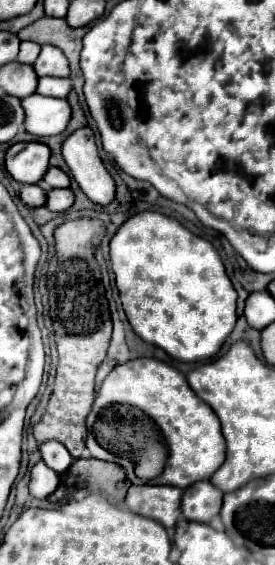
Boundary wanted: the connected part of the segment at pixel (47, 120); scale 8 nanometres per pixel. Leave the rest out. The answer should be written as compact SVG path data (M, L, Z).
M40 94L26 96L22 100L22 108L26 114L24 128L34 136L54 136L64 132L72 114L66 100Z

